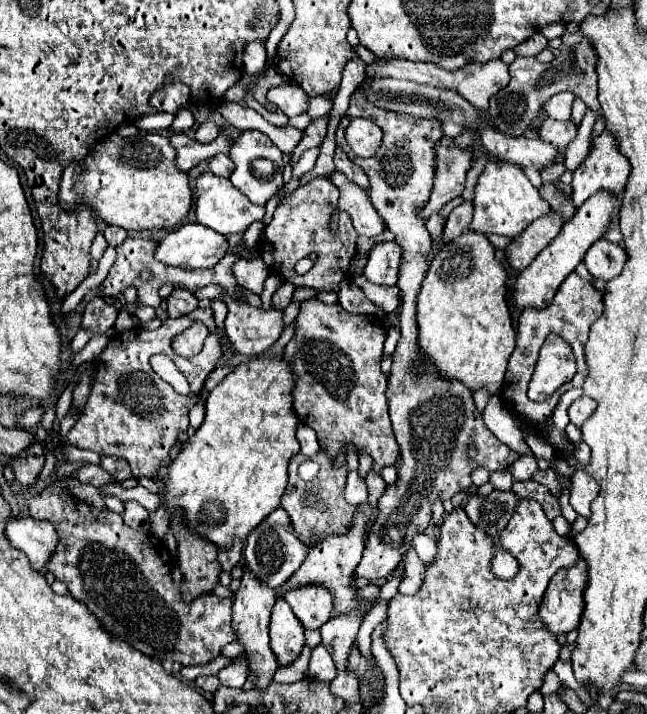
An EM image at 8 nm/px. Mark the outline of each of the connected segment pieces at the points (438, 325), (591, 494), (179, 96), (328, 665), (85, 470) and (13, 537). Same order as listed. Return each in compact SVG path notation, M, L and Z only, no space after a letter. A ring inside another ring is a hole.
M463 231L457 239L447 241L431 259L427 277L421 285L417 297L417 325L419 325L419 345L427 359L437 365L439 373L449 379L465 383L469 389L487 387L493 395L499 393L507 369L509 355L515 349L515 329L511 321L511 311L507 305L507 271L495 259L495 247L483 233Z
M575 469L571 475L571 499L569 499L573 509L579 515L589 517L591 515L589 505L595 501L597 495L599 495L597 481L589 473L585 473L583 469Z
M169 83L161 91L155 91L151 97L151 105L157 111L177 113L181 107L189 103L189 87L183 83Z
M319 643L311 651L311 661L309 661L309 677L323 679L323 681L333 681L335 677L335 665L331 659L331 653L323 643Z
M83 465L77 469L77 479L81 483L89 483L93 487L101 487L105 483L111 483L113 479L109 477L109 473L105 473L99 465Z
M33 517L9 519L5 535L13 547L29 557L35 571L41 571L57 547L57 531L49 521L37 521Z

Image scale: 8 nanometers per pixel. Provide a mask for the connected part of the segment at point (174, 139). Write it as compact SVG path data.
M175 133L169 137L173 149L175 149L175 165L181 171L189 171L191 167L195 167L199 161L211 159L217 153L229 153L229 137L225 133L221 133L215 141L203 145L197 143L195 139L187 137L185 133Z

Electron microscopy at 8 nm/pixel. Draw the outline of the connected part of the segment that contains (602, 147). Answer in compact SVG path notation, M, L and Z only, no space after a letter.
M605 129L603 133L599 133L591 141L589 155L573 171L573 183L571 183L573 185L573 193L571 193L571 199L573 199L575 207L581 207L581 203L585 203L591 195L595 195L601 189L607 189L611 193L621 193L625 189L625 183L627 183L629 173L631 173L631 165L629 165L627 157L623 153L619 153L617 139Z

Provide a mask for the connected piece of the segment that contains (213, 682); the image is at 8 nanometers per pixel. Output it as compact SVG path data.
M207 675L207 677L197 677L195 679L195 685L199 689L203 689L205 693L213 693L217 687L219 687L219 679L215 675Z

